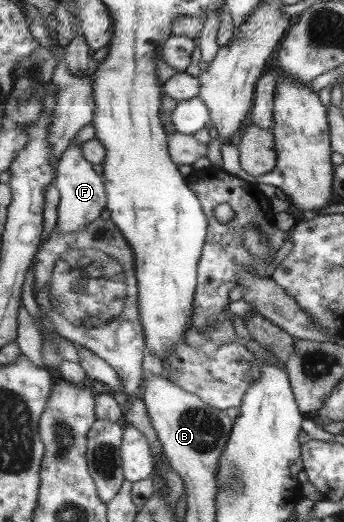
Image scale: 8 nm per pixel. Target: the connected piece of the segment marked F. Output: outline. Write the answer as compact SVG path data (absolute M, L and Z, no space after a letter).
M82 143L72 145L64 153L57 174L55 187L62 193L62 202L58 208L60 211L58 227L64 233L76 233L88 229L88 225L100 219L100 212L107 206L107 191L103 176L98 175L94 163L86 159Z

